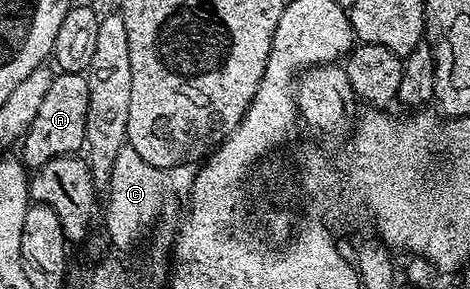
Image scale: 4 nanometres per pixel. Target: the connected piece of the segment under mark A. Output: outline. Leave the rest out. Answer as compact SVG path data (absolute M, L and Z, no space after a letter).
M59 72L55 76L52 87L48 87L44 100L36 110L36 119L32 119L25 137L20 141L20 160L27 170L38 169L57 157L77 154L86 145L88 103L88 83L83 74Z

